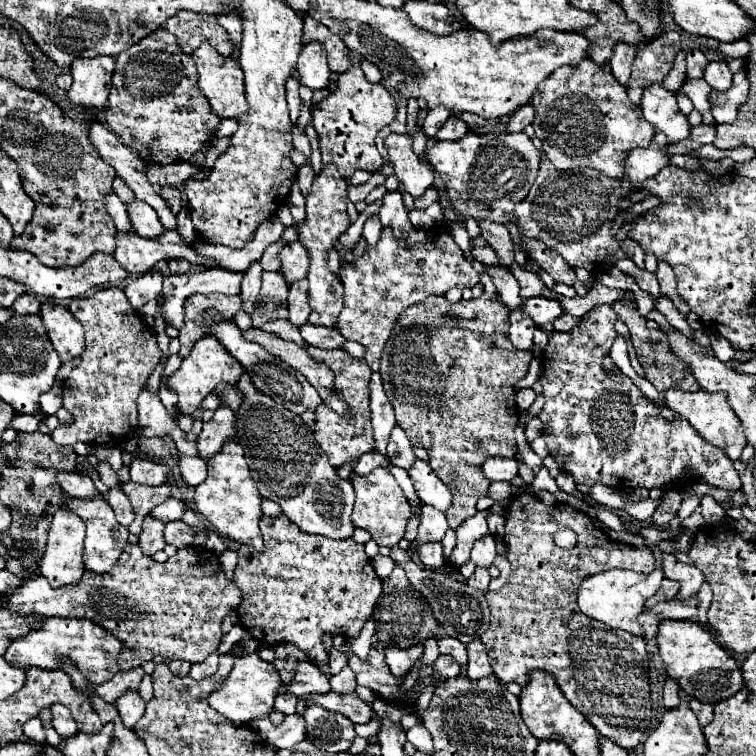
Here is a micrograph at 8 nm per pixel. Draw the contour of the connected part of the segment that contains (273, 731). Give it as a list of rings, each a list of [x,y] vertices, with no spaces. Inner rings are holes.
[[[298,714],[286,716],[282,726],[274,726],[268,718],[264,718],[264,720],[252,722],[250,728],[254,728],[258,734],[262,734],[262,738],[268,738],[278,748],[290,748],[306,738],[304,718]]]

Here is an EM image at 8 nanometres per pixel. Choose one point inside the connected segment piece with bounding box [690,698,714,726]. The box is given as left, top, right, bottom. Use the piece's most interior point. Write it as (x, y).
(704, 711)

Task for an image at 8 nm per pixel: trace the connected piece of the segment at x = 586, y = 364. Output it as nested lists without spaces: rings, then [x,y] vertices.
[[[608,304],[596,306],[570,332],[552,332],[542,352],[544,372],[540,384],[546,400],[540,412],[542,436],[560,470],[588,486],[600,482],[622,490],[636,488],[638,482],[648,490],[663,489],[676,481],[677,490],[690,482],[740,490],[742,482],[732,460],[720,448],[708,444],[686,418],[676,416],[674,422],[666,420],[660,408],[628,376],[620,372],[610,378],[606,374],[602,360],[614,344],[616,320]]]

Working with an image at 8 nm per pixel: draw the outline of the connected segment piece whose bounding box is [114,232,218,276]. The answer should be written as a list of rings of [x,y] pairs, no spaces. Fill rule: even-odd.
[[[116,232],[116,252],[114,258],[126,268],[130,276],[140,276],[148,272],[156,262],[166,258],[186,260],[196,266],[214,268],[218,262],[198,256],[196,250],[178,234],[178,232],[164,232],[156,240],[140,238],[138,234]]]

